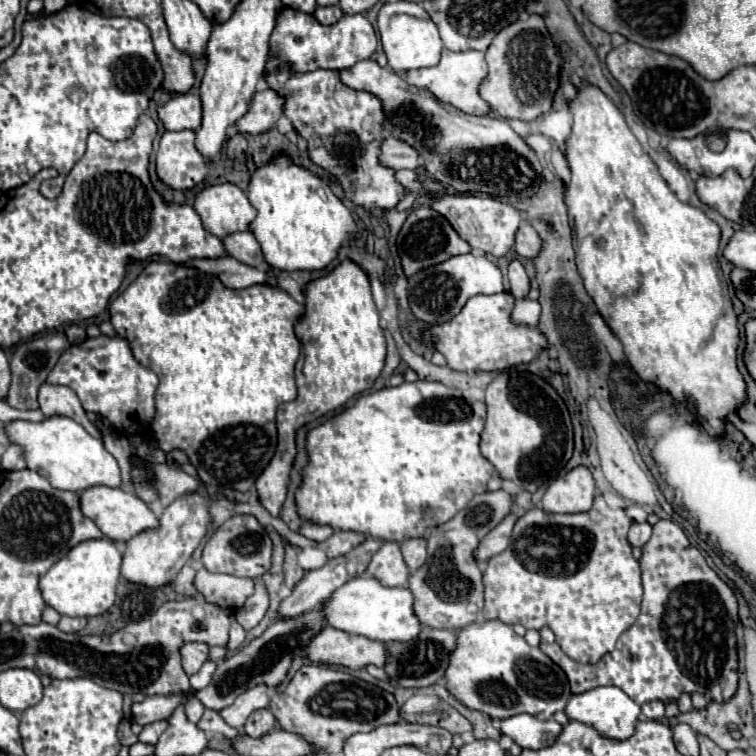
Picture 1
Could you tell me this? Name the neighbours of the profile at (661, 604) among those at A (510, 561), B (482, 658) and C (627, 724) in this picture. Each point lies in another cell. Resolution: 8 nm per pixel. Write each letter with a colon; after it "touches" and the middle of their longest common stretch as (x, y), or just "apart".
A: touches (618, 637)
B: touches (559, 667)
C: touches (610, 685)

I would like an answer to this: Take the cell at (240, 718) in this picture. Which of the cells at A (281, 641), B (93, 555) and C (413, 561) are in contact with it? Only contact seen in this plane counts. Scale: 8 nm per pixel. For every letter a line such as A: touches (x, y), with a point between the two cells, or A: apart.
A: touches (244, 691)
B: apart
C: apart

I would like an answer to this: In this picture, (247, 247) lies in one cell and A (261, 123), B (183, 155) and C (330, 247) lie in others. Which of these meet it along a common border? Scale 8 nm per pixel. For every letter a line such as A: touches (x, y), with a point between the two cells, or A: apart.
A: apart
B: apart
C: touches (259, 245)

